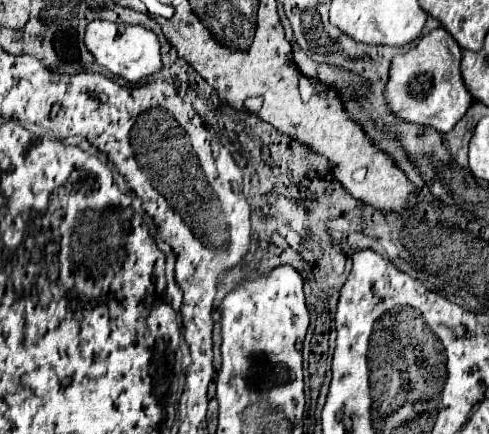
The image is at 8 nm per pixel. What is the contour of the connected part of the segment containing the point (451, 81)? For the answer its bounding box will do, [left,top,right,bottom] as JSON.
[383,27,473,133]

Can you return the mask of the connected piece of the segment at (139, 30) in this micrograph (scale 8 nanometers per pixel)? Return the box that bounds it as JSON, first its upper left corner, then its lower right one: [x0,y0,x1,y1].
[85,19,161,81]

